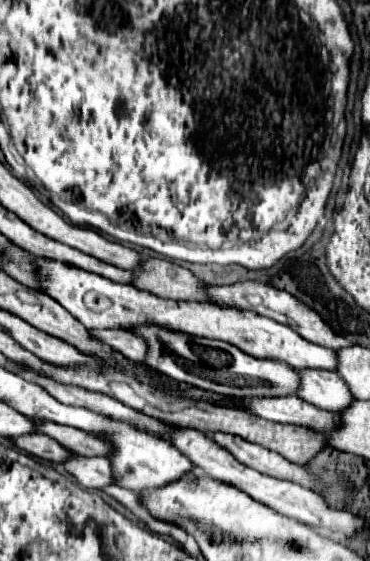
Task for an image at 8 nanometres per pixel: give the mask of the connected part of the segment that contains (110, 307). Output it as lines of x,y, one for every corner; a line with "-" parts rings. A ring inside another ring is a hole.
36,259
36,263
40,265
42,287
46,289
46,293
56,299
64,309
68,309
88,329
134,329
142,323
154,323
170,331
184,331
186,335
222,339
252,357
276,359
292,365
294,369
336,371
338,367
336,351
314,345
302,339
296,331
290,331
290,327
274,323
272,319
266,319
262,315
254,315
254,311
238,311
236,307
218,307
214,303
162,299
158,295
150,295
150,291
136,291
136,287
132,285
114,283
78,267
64,265
60,261

